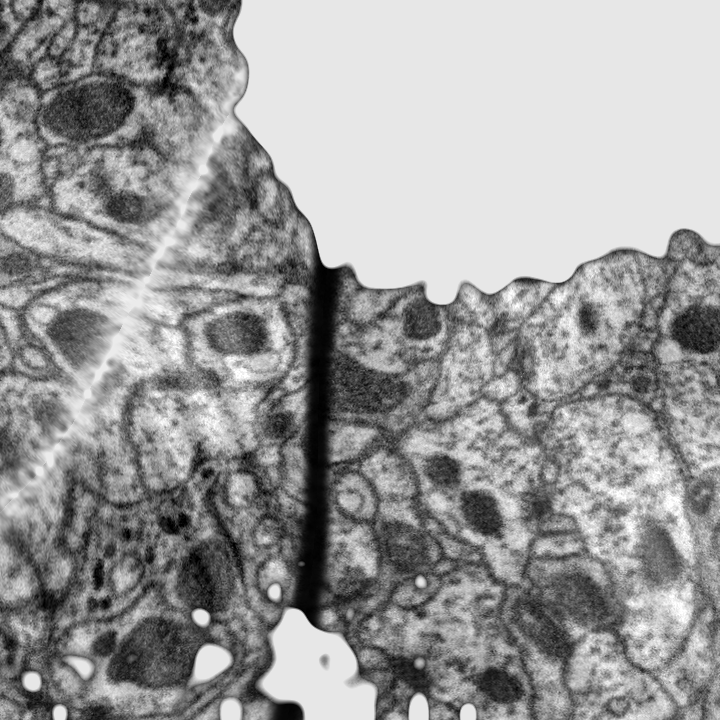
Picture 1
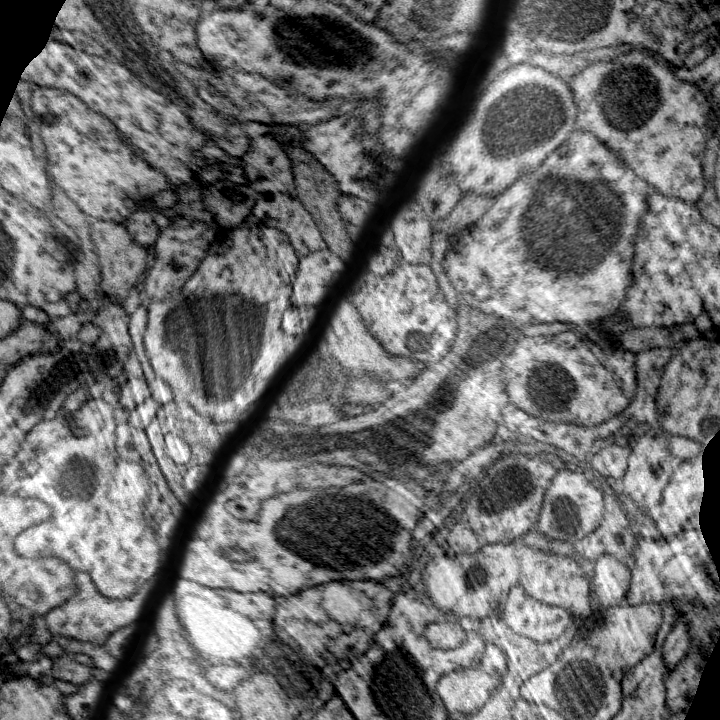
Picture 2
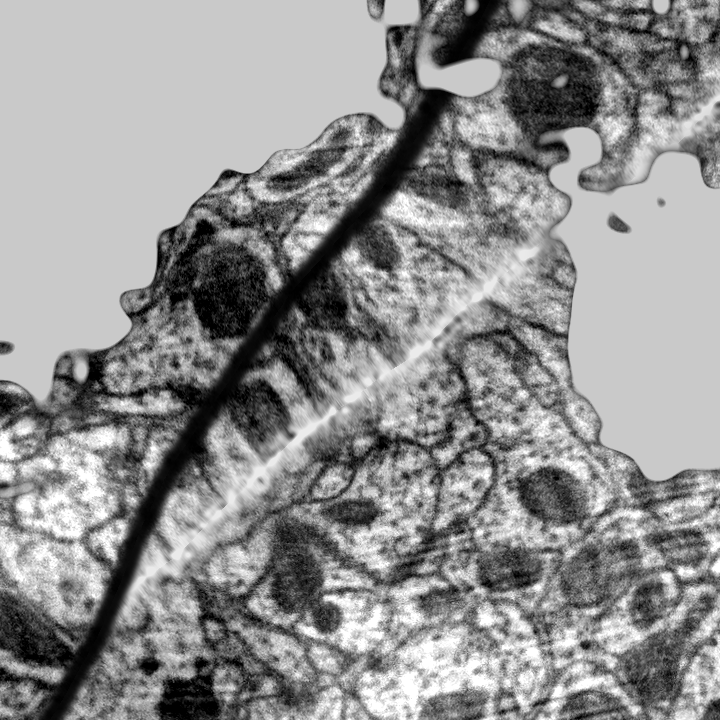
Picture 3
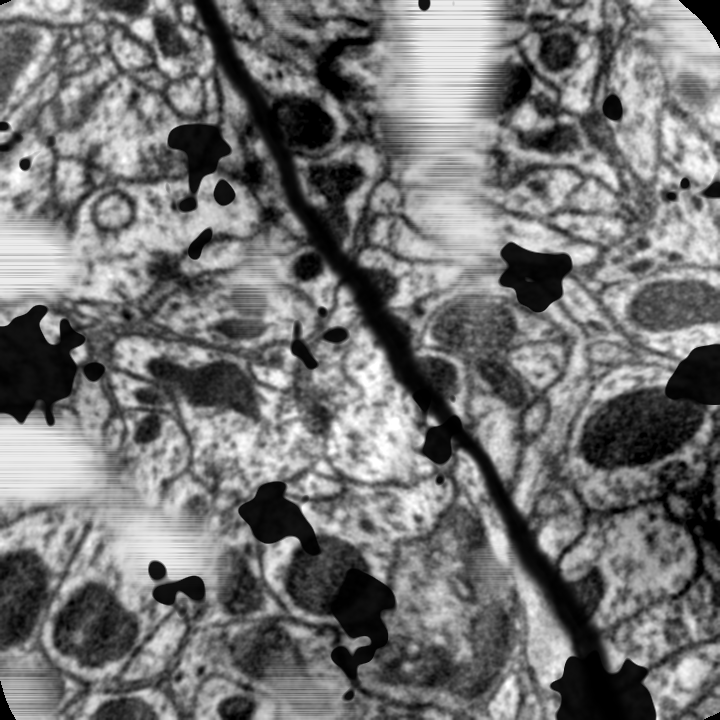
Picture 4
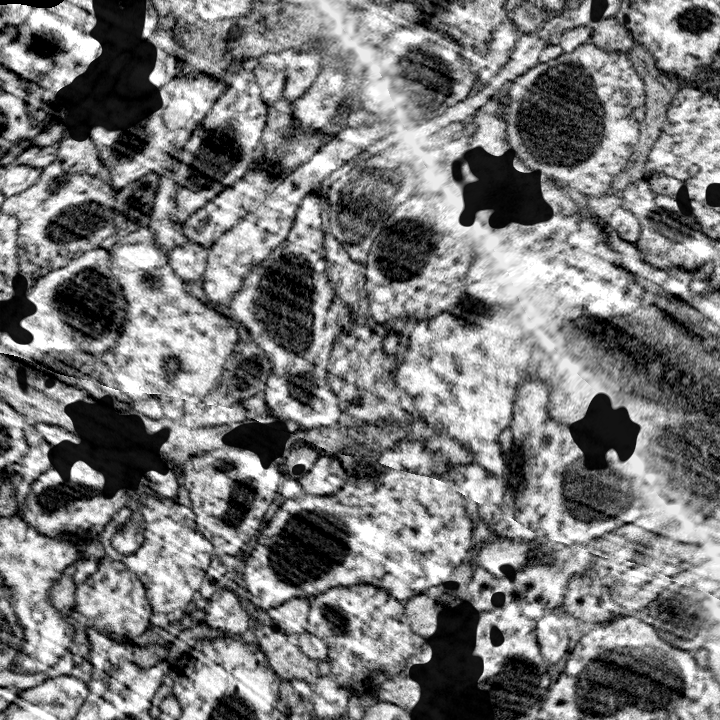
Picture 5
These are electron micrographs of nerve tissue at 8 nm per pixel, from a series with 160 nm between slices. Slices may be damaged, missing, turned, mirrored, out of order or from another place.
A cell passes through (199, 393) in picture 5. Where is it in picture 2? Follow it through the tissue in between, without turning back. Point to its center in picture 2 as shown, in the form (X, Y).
(324, 534)

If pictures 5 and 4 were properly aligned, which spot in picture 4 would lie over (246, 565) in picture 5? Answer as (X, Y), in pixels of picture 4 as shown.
(138, 338)

